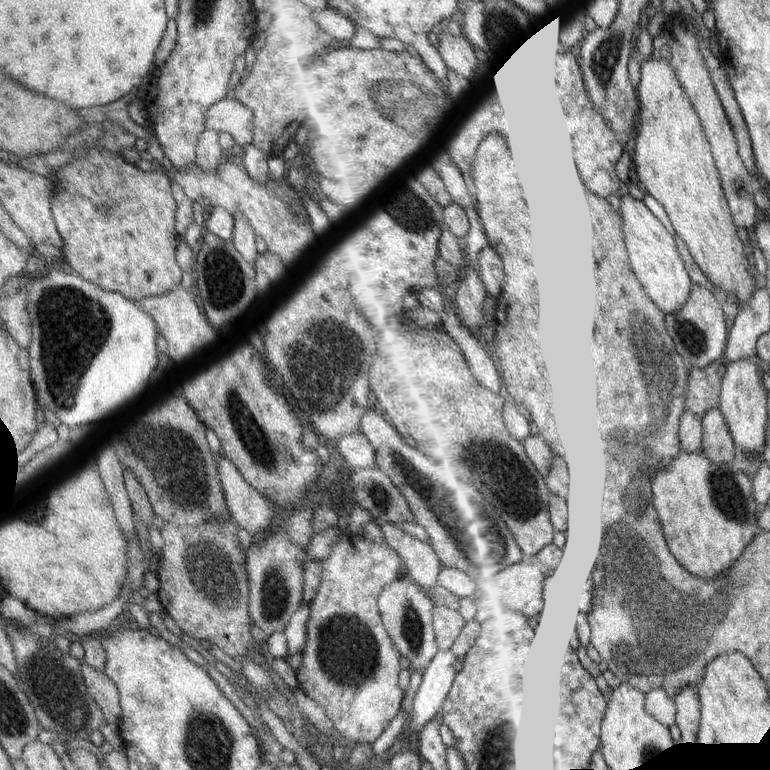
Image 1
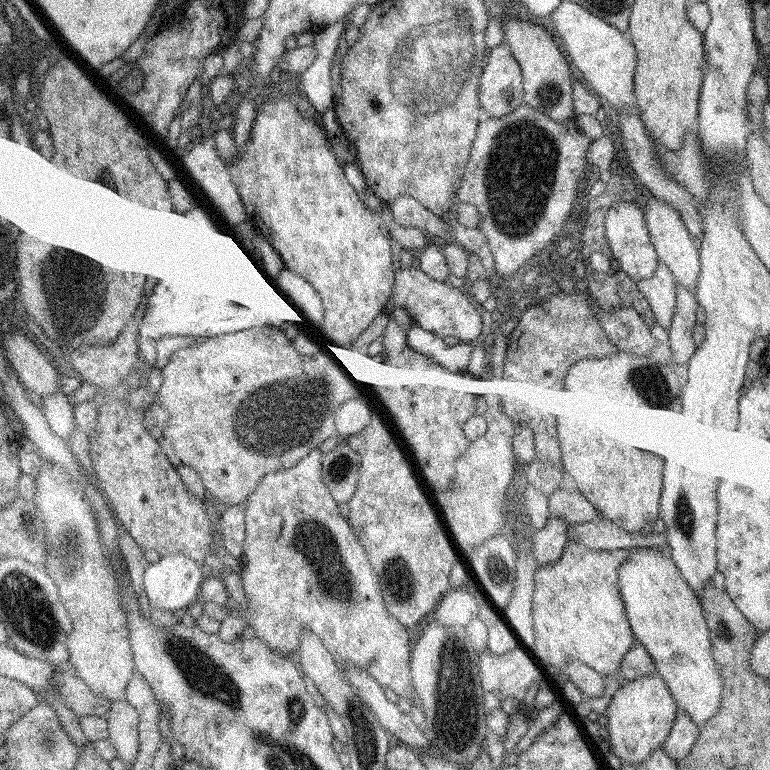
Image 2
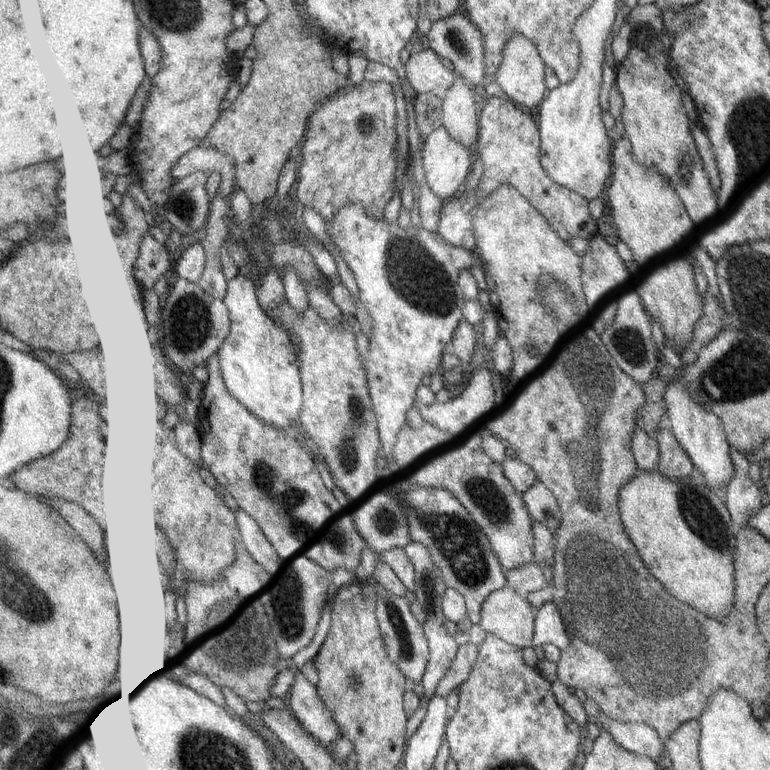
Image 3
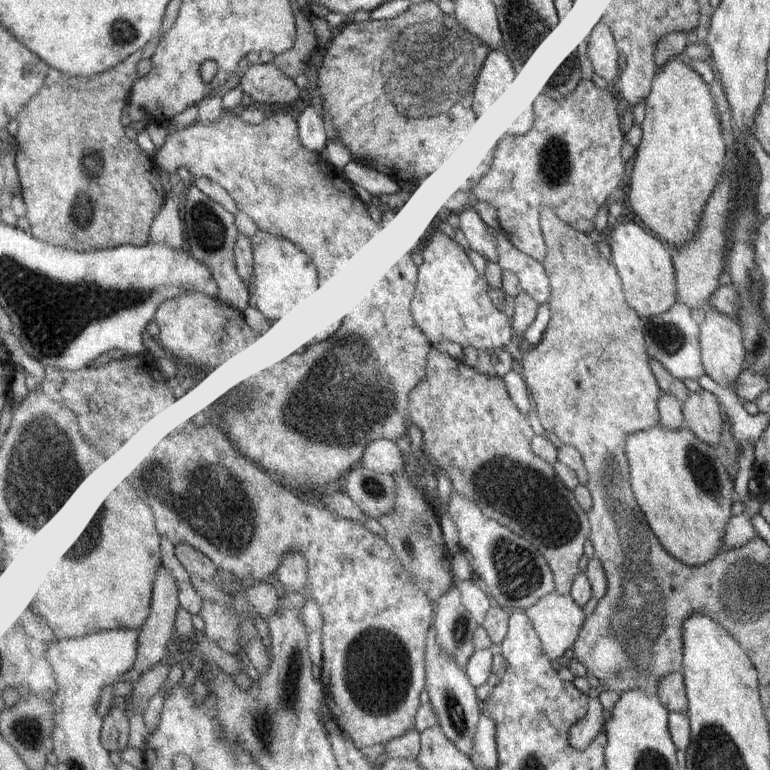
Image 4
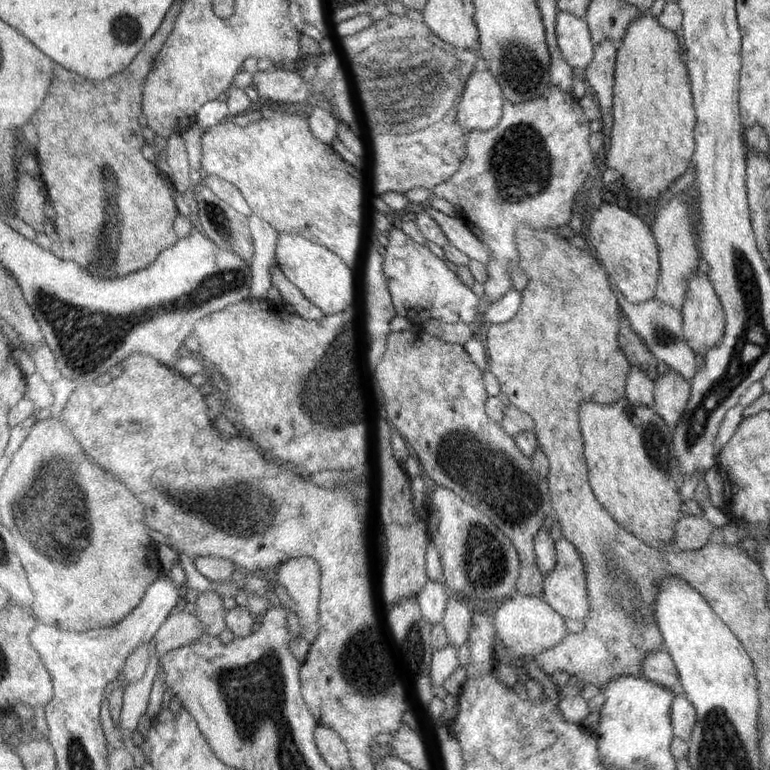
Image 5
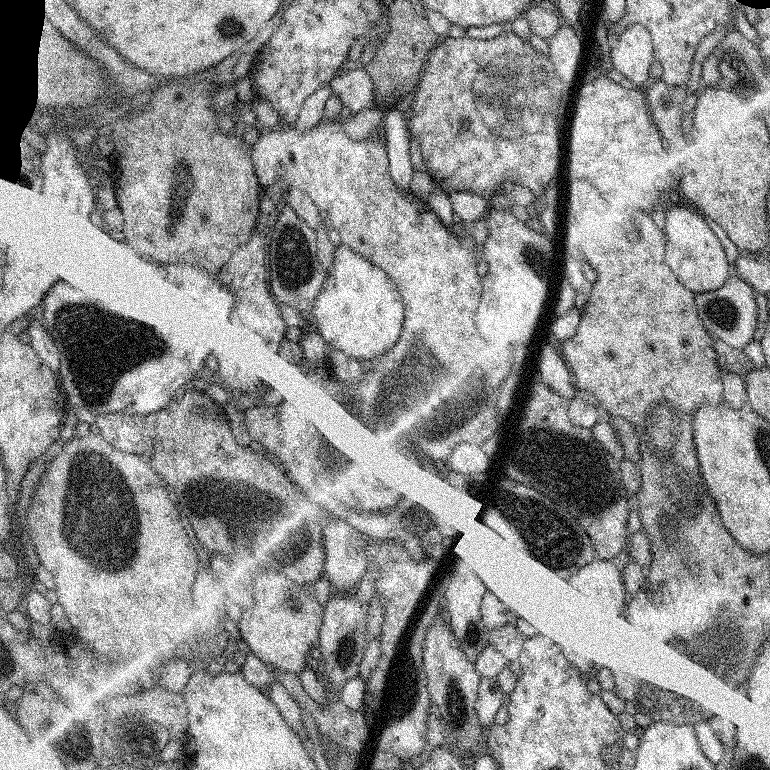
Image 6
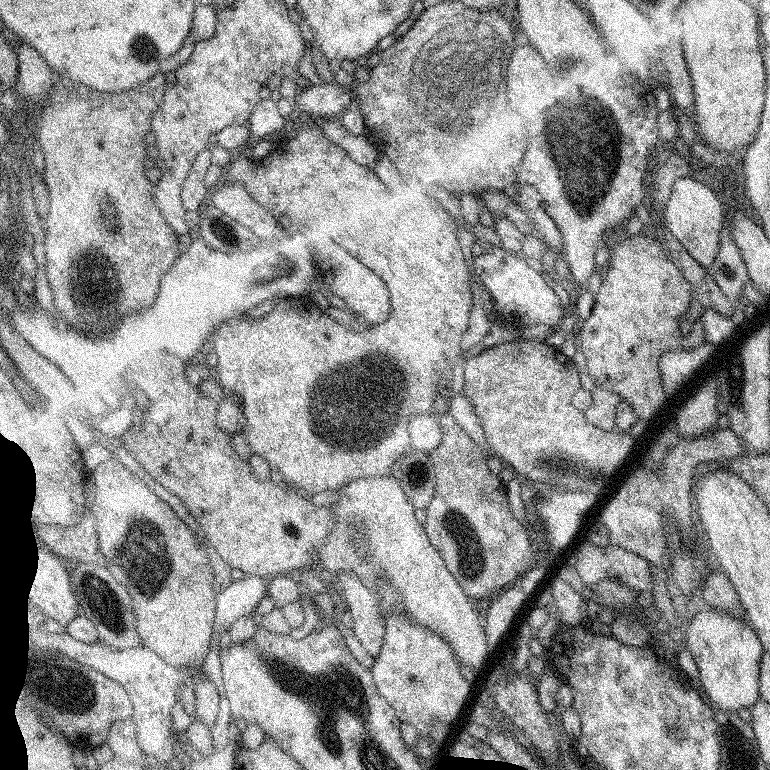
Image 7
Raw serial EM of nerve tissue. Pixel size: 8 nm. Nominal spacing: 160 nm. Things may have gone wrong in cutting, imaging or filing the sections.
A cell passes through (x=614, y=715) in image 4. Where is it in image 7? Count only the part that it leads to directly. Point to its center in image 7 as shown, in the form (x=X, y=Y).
(x=728, y=654)

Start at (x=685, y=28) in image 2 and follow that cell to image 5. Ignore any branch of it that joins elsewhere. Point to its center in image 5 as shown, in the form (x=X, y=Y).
(x=653, y=140)

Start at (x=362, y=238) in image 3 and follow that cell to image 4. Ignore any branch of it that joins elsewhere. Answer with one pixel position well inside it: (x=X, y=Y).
(x=453, y=303)

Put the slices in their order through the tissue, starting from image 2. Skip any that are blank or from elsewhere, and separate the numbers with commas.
2, 7, 5, 4, 6, 1, 3

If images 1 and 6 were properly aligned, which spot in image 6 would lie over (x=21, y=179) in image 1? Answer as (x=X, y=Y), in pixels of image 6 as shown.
(x=102, y=154)

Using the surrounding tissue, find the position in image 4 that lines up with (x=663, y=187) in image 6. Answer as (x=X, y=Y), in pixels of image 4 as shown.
(x=615, y=206)

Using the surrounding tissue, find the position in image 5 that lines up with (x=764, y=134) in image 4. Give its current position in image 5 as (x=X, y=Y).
(x=736, y=105)

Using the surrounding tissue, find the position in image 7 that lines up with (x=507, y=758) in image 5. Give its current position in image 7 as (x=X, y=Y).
(x=608, y=701)

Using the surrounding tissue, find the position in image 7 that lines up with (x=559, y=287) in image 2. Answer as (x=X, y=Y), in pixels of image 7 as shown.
(x=629, y=263)

